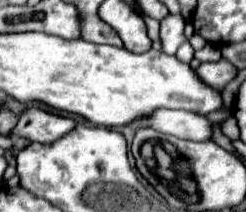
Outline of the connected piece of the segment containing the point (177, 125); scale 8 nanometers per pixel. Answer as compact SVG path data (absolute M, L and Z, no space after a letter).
M154 111L150 119L138 119L138 127L152 127L164 135L174 135L188 141L206 141L210 139L210 121L202 115L190 111Z

